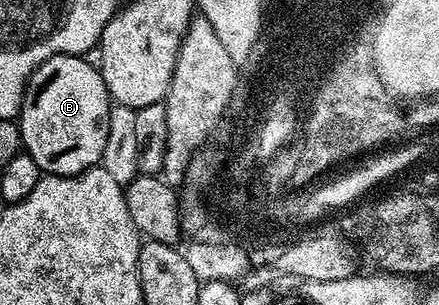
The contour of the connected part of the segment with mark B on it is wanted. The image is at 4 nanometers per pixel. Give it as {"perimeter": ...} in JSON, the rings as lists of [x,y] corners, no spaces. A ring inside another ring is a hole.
{"perimeter":[[[60,53],[57,57],[46,59],[46,63],[31,73],[28,85],[24,88],[24,102],[20,105],[18,114],[23,152],[31,155],[34,163],[38,163],[41,174],[53,177],[76,177],[87,169],[97,168],[106,151],[113,104],[99,68],[93,62],[91,65],[83,56],[70,53]]]}

